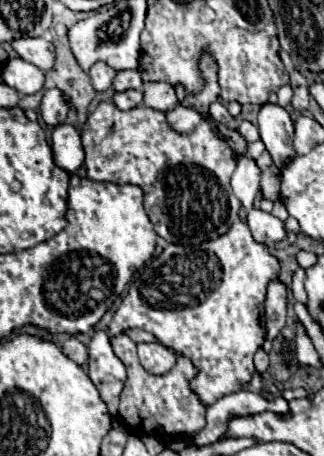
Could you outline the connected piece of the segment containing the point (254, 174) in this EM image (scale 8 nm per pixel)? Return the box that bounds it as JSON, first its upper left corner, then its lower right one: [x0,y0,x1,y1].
[232,155,260,211]

